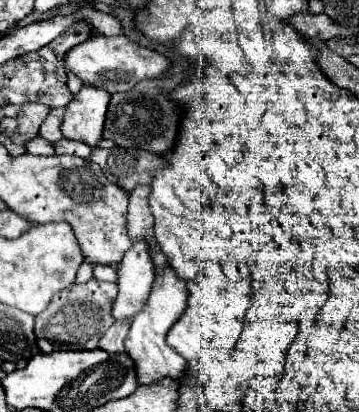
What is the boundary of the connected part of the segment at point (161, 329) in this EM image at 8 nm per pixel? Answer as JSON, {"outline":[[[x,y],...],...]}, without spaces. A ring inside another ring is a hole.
{"outline":[[[170,265],[158,269],[154,283],[152,283],[152,291],[150,291],[142,311],[138,311],[134,315],[134,323],[130,325],[130,333],[124,341],[126,353],[136,363],[140,385],[156,383],[162,377],[172,377],[172,379],[182,377],[182,373],[186,369],[186,359],[182,359],[172,347],[166,345],[166,333],[172,327],[172,323],[176,323],[178,317],[182,315],[182,311],[186,309],[186,301],[188,301],[186,281],[180,279]]]}

